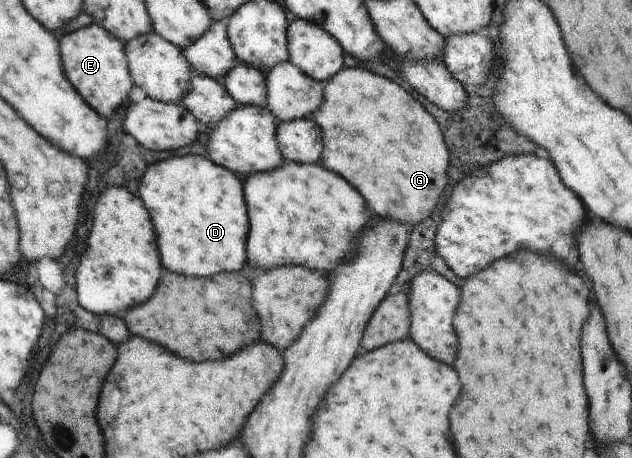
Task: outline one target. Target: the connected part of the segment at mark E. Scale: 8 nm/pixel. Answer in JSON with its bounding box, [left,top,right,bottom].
[59,23,135,118]

